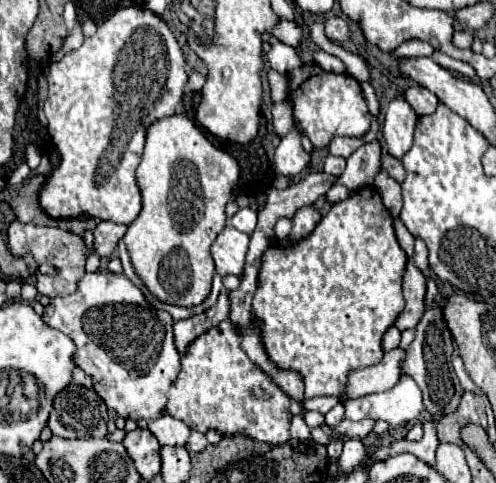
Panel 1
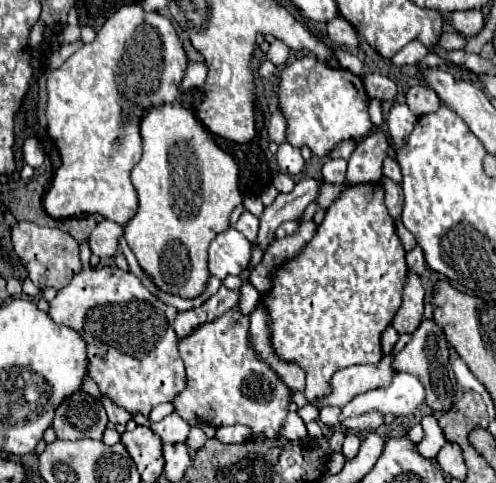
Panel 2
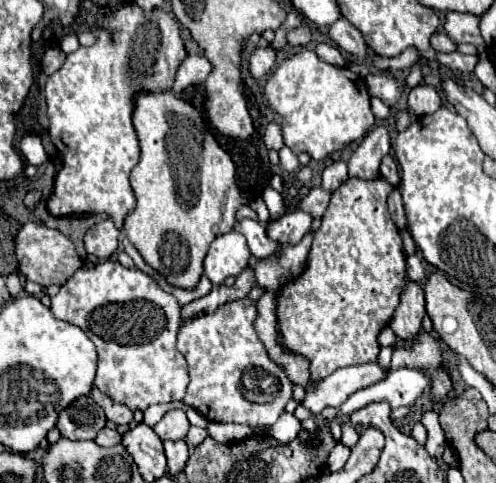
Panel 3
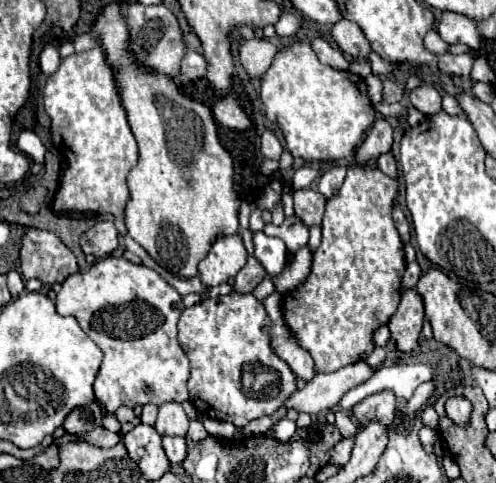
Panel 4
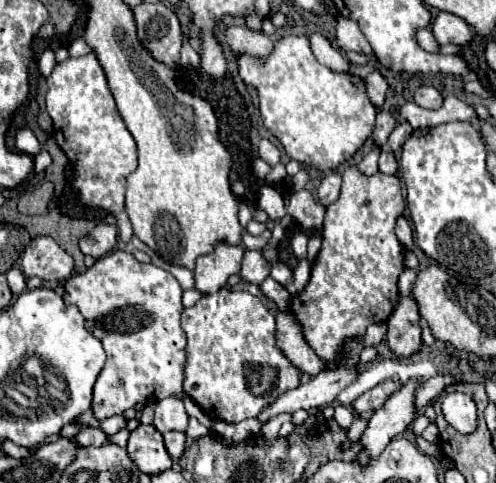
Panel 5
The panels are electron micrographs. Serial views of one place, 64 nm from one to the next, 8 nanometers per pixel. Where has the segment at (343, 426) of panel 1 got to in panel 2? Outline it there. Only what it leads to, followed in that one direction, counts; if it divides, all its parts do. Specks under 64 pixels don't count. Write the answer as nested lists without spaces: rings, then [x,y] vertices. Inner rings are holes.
[[[370,412],[370,414],[358,416],[358,418],[346,418],[342,422],[342,426],[345,426],[347,431],[358,432],[359,434],[366,434],[369,432],[369,428],[378,427],[380,424],[382,424],[380,412]]]

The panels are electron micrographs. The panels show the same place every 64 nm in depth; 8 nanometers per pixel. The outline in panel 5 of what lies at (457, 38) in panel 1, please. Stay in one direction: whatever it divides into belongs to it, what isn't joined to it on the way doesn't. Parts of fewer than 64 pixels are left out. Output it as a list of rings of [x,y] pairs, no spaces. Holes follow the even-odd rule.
[[[426,28],[416,32],[416,40],[418,40],[418,44],[420,44],[426,52],[438,52],[438,50],[440,50],[440,44],[438,44],[436,38],[432,36],[432,32],[426,30]]]

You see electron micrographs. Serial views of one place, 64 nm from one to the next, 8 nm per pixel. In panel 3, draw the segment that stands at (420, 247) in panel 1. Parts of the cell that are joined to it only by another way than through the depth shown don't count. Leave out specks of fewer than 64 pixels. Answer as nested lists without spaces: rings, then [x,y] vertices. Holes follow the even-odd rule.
[[[412,254],[412,256],[408,256],[408,260],[406,260],[406,264],[408,264],[408,280],[414,280],[414,282],[420,282],[422,278],[424,278],[424,266],[422,266],[422,260],[416,256],[416,254]]]

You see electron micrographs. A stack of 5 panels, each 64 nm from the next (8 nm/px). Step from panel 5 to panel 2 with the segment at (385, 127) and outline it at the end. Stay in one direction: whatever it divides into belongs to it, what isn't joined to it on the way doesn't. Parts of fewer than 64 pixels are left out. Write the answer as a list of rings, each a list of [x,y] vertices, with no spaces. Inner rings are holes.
[[[378,130],[358,144],[348,160],[346,184],[374,184],[382,178],[382,160],[386,156],[388,140]]]

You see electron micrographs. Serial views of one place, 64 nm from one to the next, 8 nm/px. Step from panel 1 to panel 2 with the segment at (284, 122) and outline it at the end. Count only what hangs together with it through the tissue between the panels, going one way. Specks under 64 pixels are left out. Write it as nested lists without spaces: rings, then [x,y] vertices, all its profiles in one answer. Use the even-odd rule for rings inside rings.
[[[276,108],[272,112],[272,120],[270,120],[270,126],[268,126],[268,136],[276,144],[282,144],[286,140],[286,124],[284,124],[284,114],[280,112],[280,108]]]

